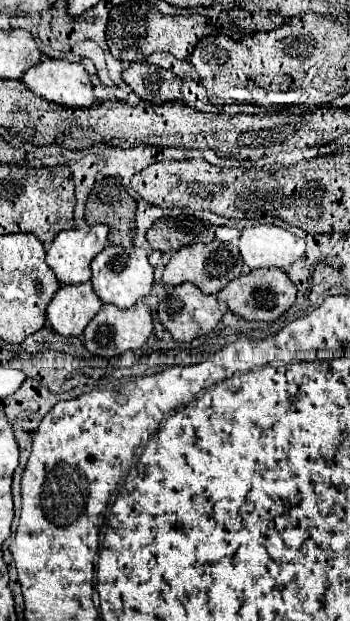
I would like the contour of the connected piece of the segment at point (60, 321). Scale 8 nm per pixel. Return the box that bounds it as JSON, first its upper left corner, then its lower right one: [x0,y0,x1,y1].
[46,283,102,337]

